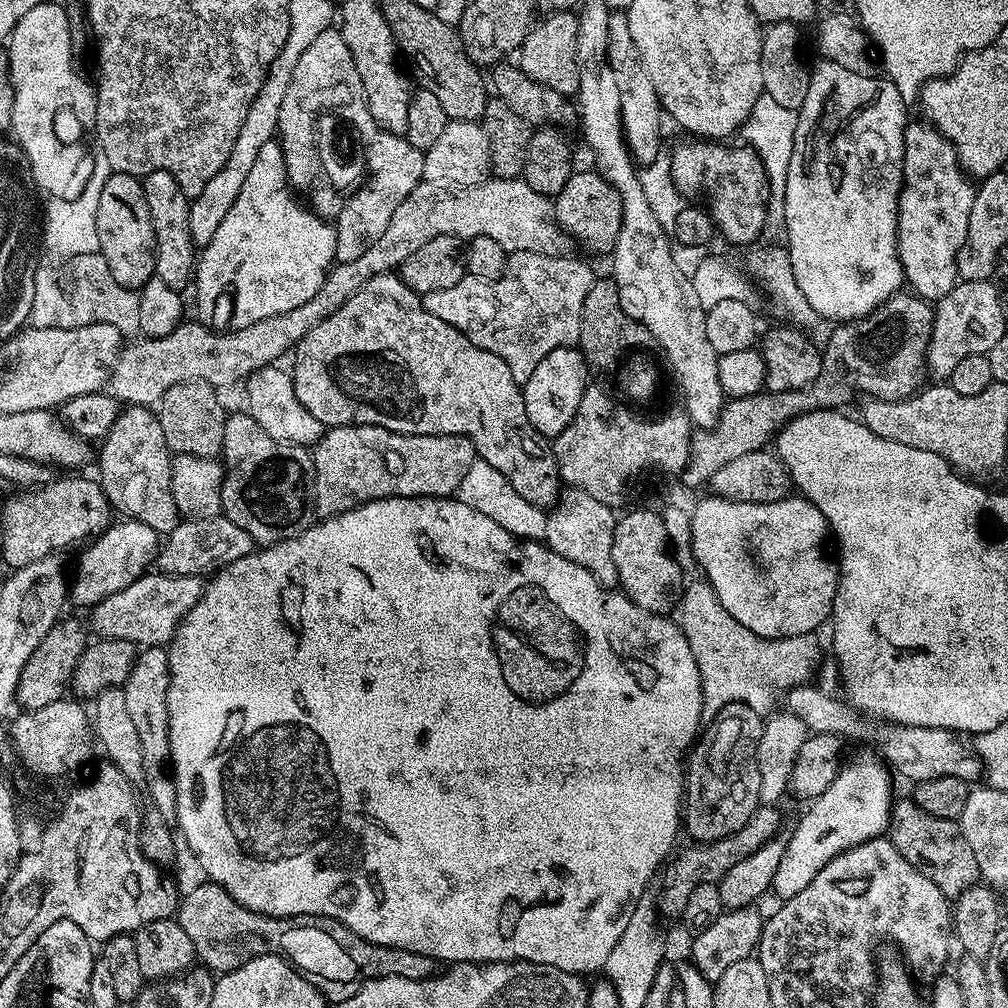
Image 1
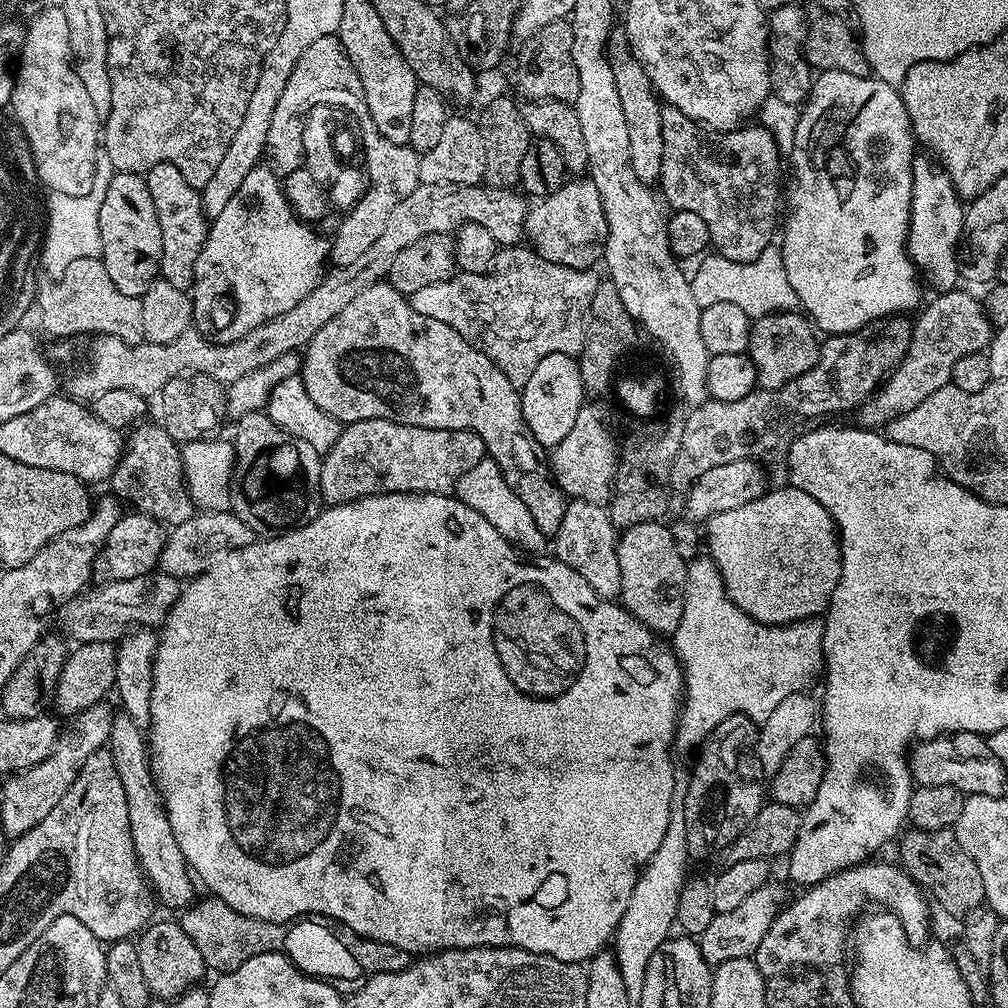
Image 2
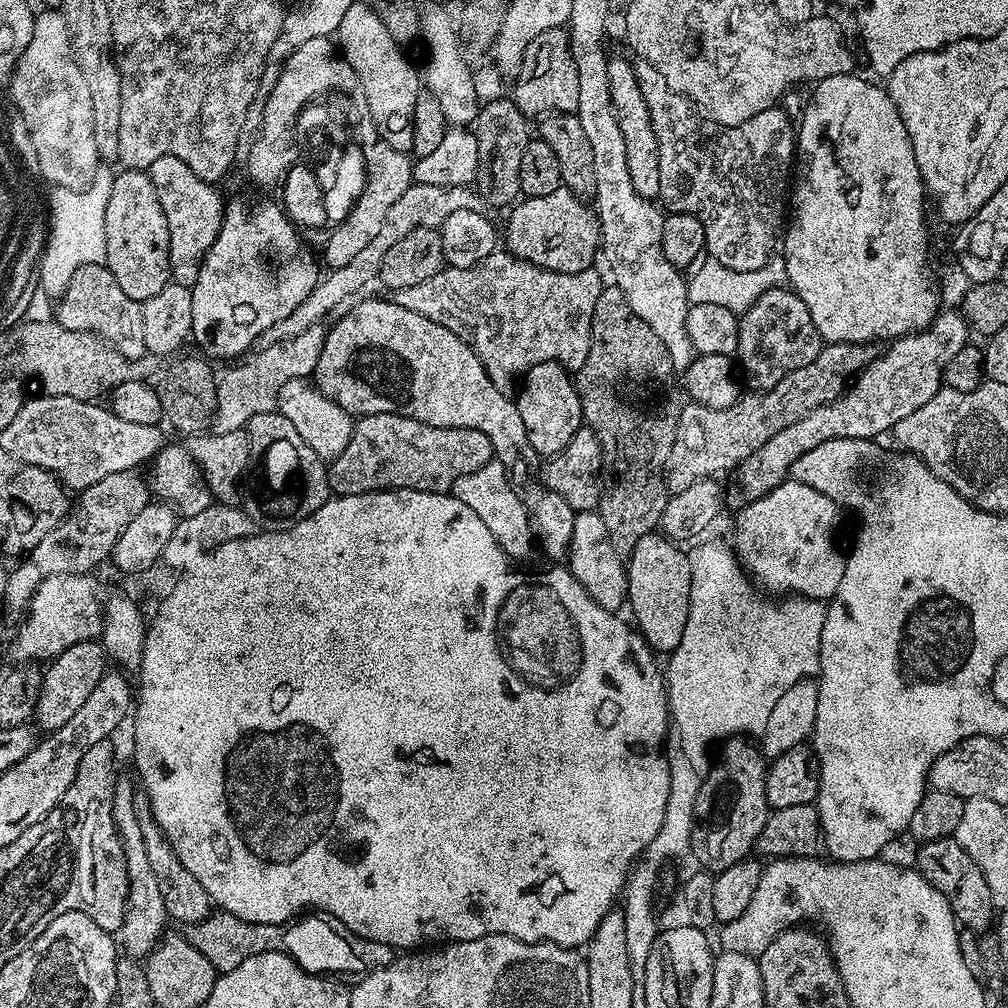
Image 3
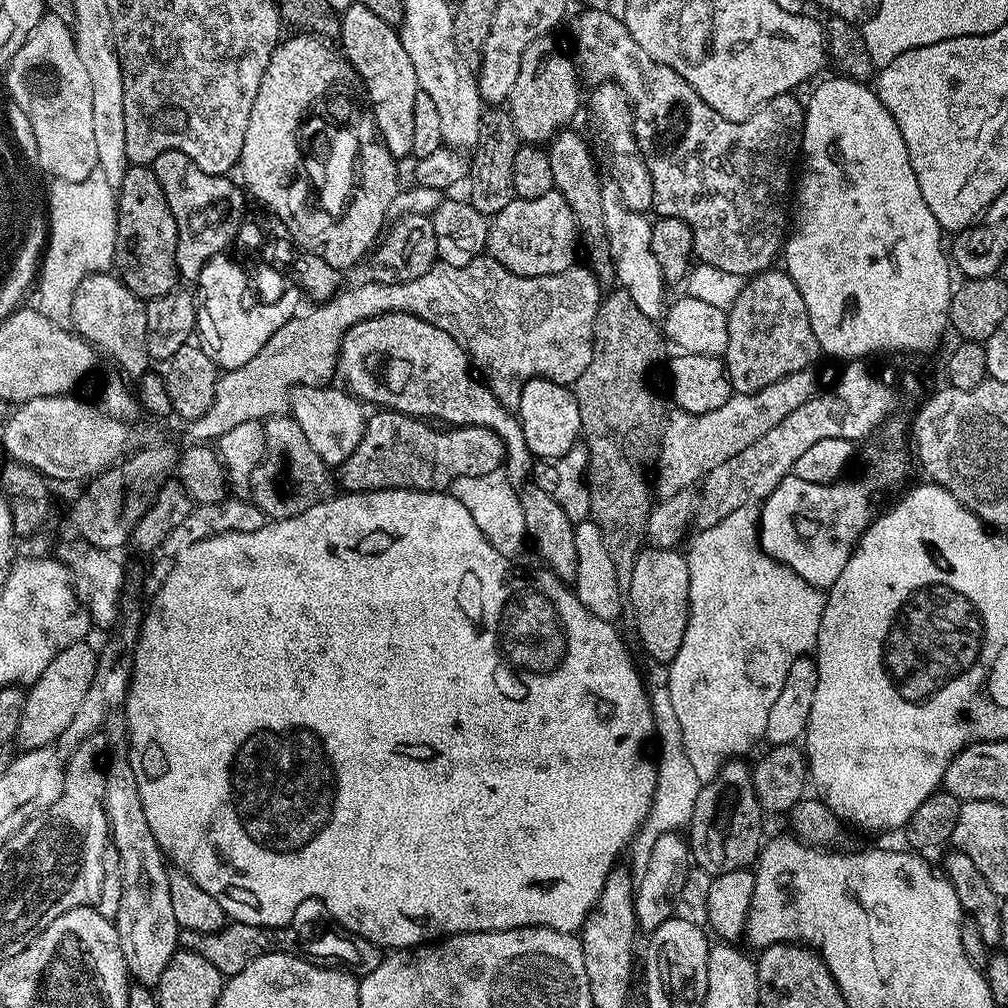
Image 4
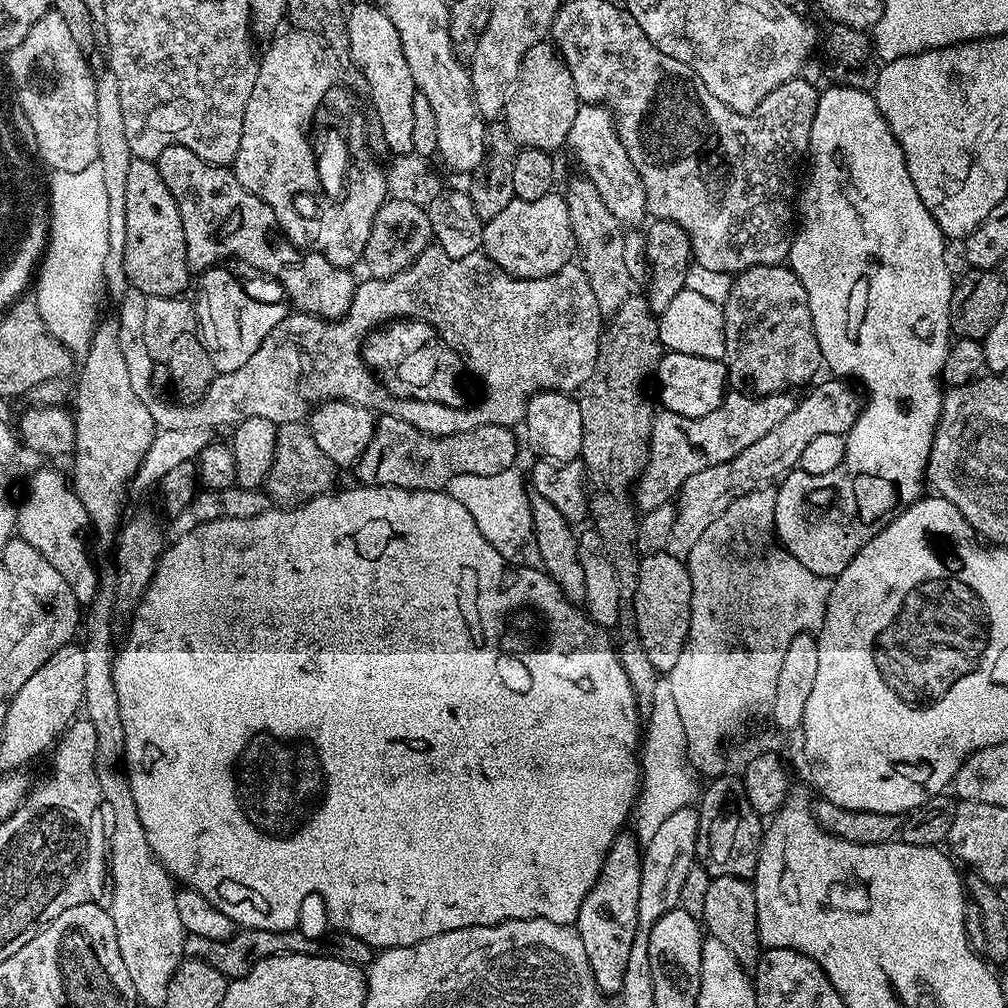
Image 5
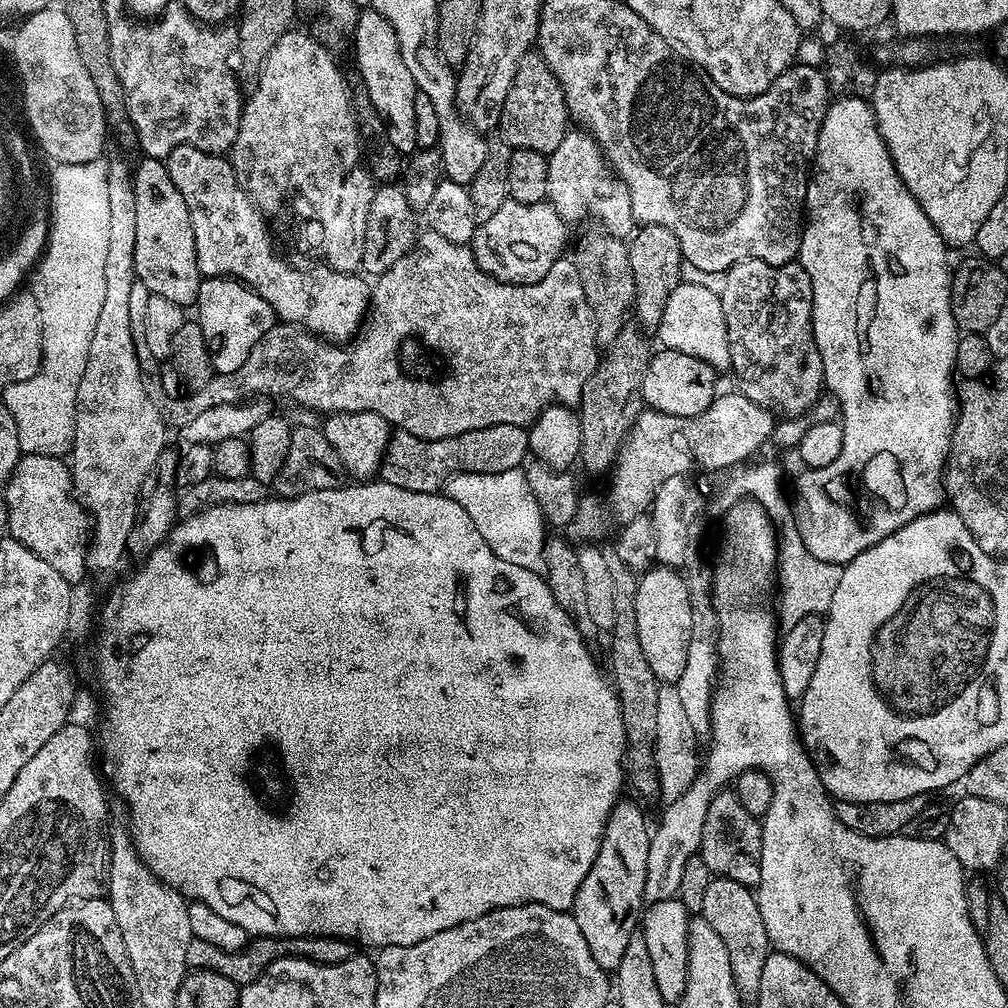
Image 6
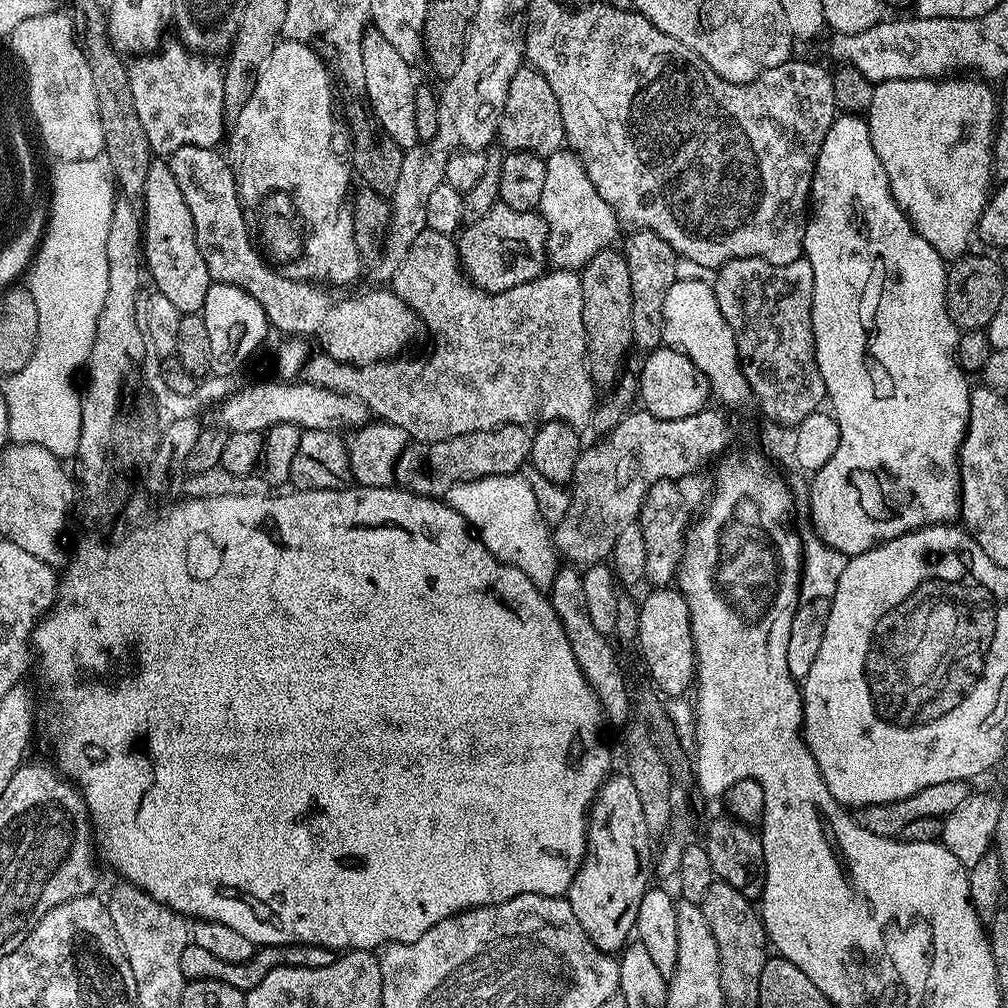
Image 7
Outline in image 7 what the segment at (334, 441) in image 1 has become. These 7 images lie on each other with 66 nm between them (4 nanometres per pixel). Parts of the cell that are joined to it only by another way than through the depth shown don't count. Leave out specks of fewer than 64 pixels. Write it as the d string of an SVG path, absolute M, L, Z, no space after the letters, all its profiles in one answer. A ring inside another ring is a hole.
M507 424L485 432L462 434L442 442L422 444L409 442L396 463L395 483L415 496L443 497L450 486L487 476L510 476L529 463L532 454L532 432L522 424Z

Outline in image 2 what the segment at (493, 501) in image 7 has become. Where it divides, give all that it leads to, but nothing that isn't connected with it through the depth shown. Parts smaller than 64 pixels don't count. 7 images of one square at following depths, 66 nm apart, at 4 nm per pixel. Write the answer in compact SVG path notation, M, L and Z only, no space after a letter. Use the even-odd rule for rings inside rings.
M485 458L478 462L478 466L466 470L466 474L458 478L454 495L457 500L470 506L470 510L478 510L478 514L482 514L482 518L486 518L486 522L490 522L490 526L494 526L494 530L498 530L498 534L502 534L502 538L506 538L506 542L513 544L519 551L525 554L544 554L547 548L549 551L549 537L538 530L538 522L534 522L530 510L526 510L522 498L510 490L510 482L506 482L502 470L494 461Z

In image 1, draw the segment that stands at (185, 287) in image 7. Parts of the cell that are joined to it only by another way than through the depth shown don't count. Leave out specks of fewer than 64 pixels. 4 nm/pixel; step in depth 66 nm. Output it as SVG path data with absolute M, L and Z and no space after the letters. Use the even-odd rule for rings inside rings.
M125 172L108 175L102 194L98 194L96 225L99 253L104 256L114 281L130 289L143 288L156 274L156 235L141 177Z

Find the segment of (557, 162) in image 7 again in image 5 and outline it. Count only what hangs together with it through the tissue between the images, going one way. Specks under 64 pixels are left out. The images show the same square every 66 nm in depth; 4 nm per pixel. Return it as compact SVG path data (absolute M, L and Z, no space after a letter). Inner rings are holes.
M581 103L578 114L574 114L574 123L570 125L567 147L572 148L576 155L576 160L580 163L579 171L590 182L594 182L598 194L602 194L606 210L610 210L610 214L614 214L621 225L643 225L648 207L642 178L638 178L638 170L634 170L634 162L630 162L630 154L626 154L626 146L622 146L620 135L616 133L616 121L604 105Z

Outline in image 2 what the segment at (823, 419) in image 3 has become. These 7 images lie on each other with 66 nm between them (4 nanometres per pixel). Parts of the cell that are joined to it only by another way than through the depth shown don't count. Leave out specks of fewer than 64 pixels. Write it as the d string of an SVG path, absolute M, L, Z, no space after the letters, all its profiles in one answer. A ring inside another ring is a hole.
M953 290L933 295L933 300L923 305L920 317L915 317L912 325L912 341L900 365L891 376L859 405L859 427L880 430L887 426L898 414L914 410L914 406L926 402L934 390L952 383L954 362L966 358L966 354L984 352L992 342L994 325L984 312L984 305L968 292Z

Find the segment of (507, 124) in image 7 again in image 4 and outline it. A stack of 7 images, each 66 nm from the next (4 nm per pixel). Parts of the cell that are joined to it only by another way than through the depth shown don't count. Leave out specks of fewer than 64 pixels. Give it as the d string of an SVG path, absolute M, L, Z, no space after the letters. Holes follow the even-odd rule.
M549 34L534 38L530 46L526 46L526 54L522 54L522 66L518 70L518 82L514 82L514 90L506 101L507 111L512 113L512 121L516 133L519 134L524 144L544 146L551 141L557 132L567 129L568 124L576 116L580 104L582 108L582 96L580 100L580 84L576 81L578 68L573 57L568 56L556 45L555 35Z

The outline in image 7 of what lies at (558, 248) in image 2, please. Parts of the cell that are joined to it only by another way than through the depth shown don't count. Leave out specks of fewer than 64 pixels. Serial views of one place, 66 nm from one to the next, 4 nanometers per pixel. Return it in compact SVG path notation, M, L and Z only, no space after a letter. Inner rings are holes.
M497 202L490 214L486 214L486 218L478 218L478 222L467 225L459 233L458 251L460 266L475 287L484 292L514 290L514 286L522 286L527 280L536 280L545 271L548 260L548 226L539 211L515 212L510 210L510 206Z

